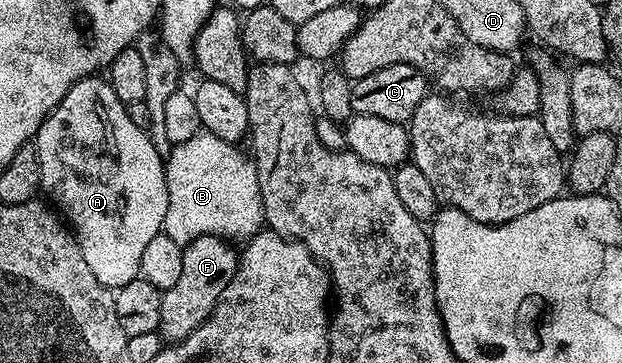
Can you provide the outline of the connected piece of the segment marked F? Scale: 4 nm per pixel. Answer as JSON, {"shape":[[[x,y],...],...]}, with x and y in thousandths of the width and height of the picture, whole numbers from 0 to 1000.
{"shape":[[[323,650],[294,680],[289,766],[275,796],[262,802],[257,832],[254,915],[262,939],[301,937],[342,865],[344,846],[383,741],[384,697],[375,683],[355,650]]]}

